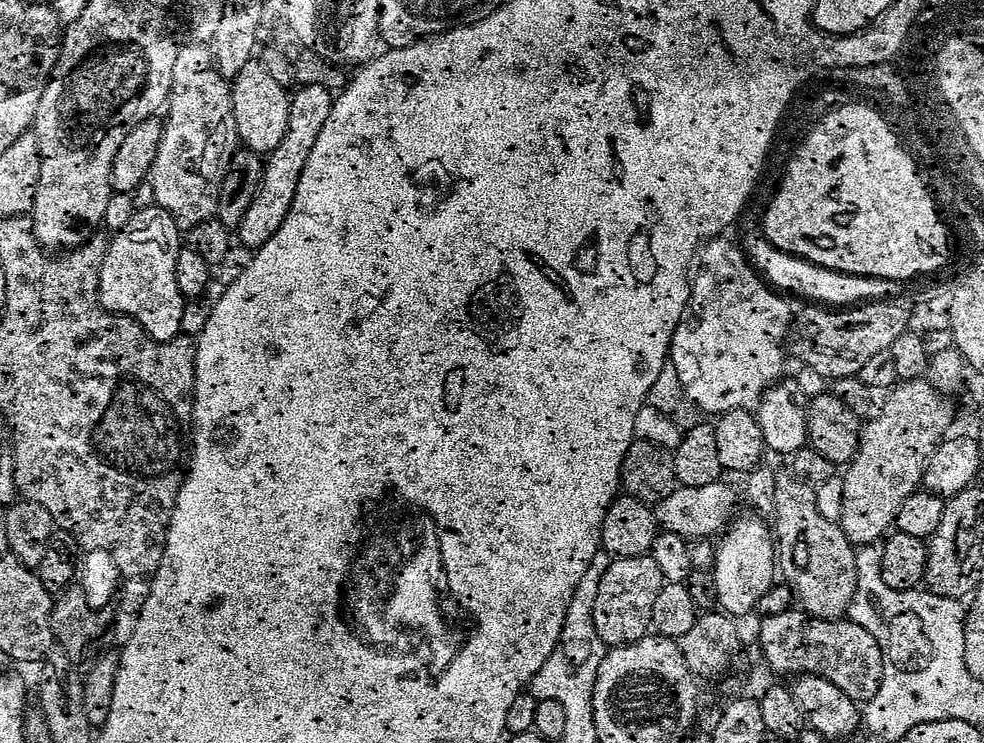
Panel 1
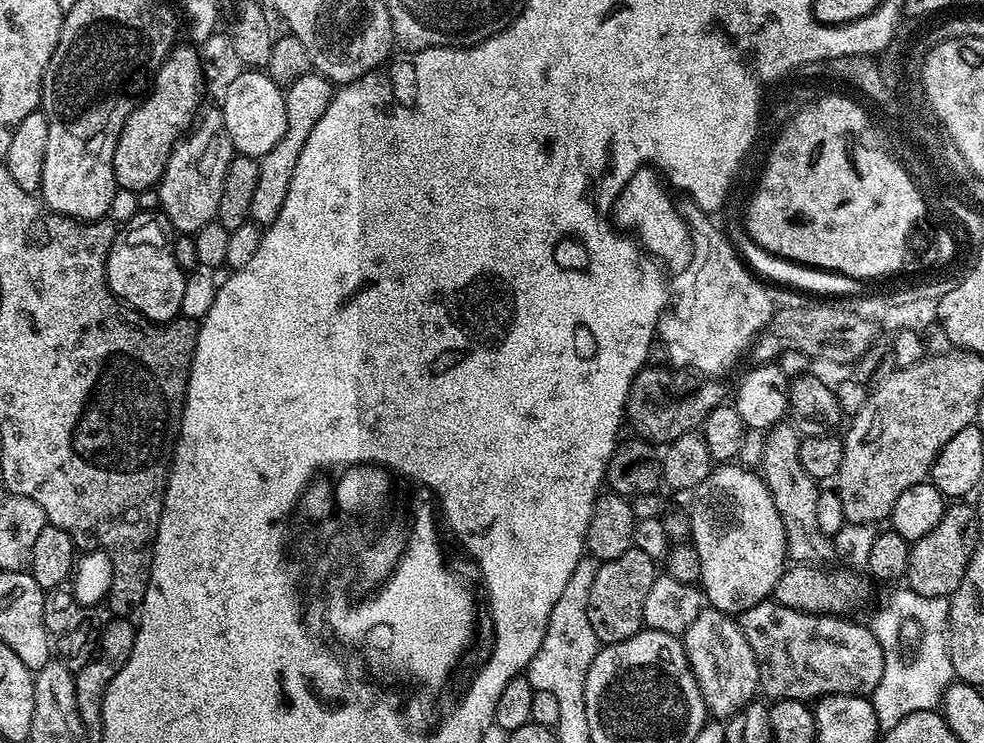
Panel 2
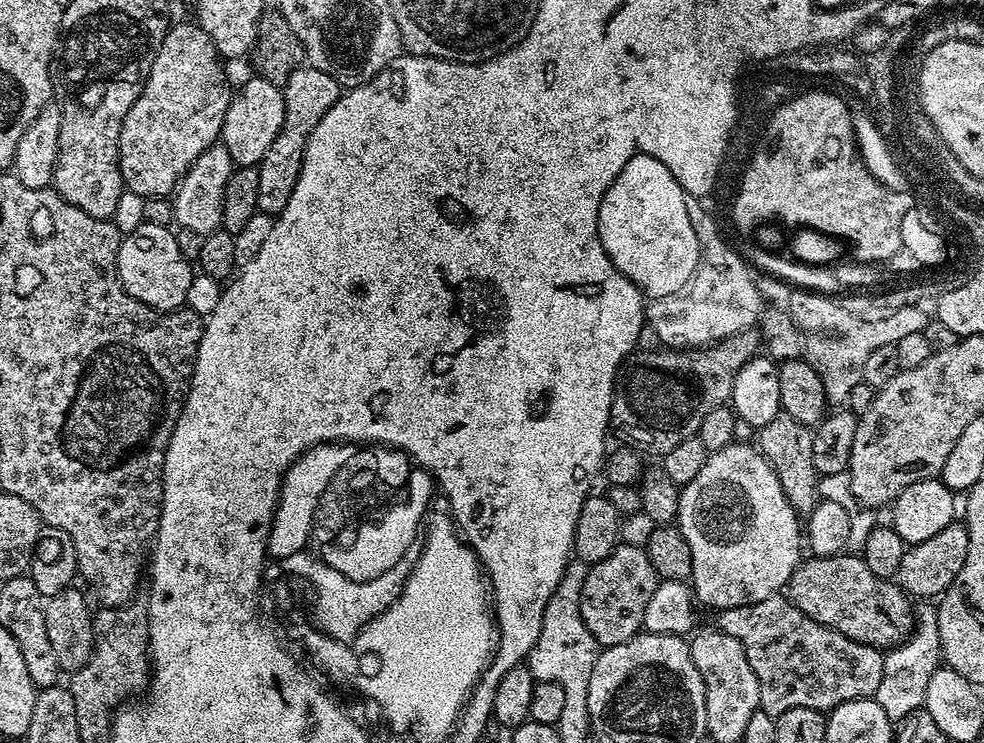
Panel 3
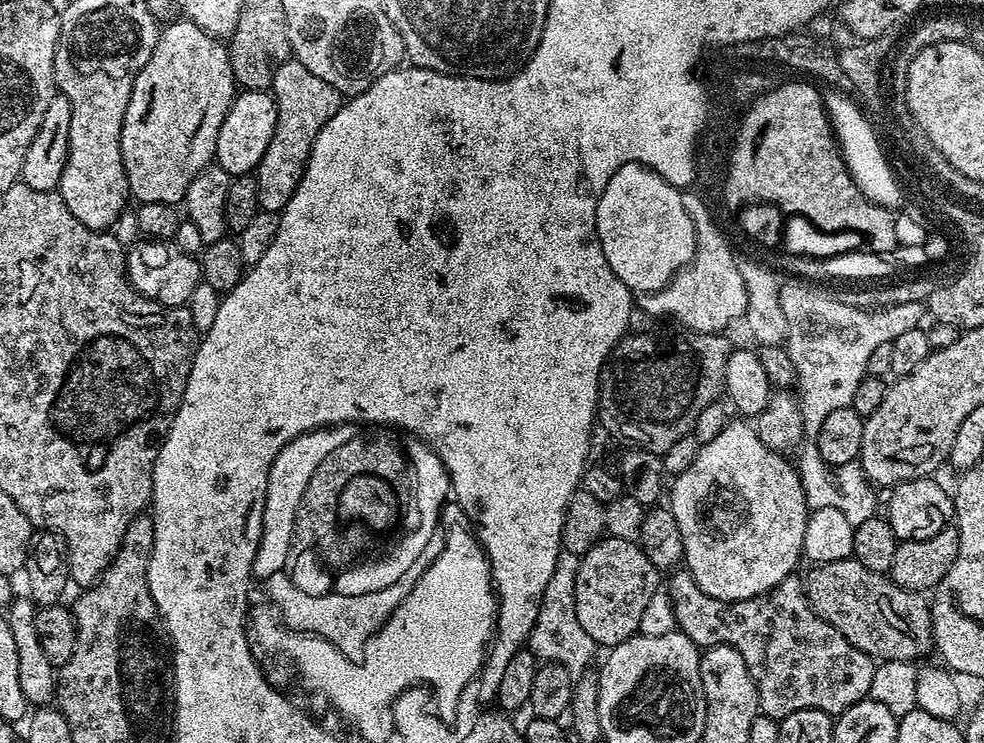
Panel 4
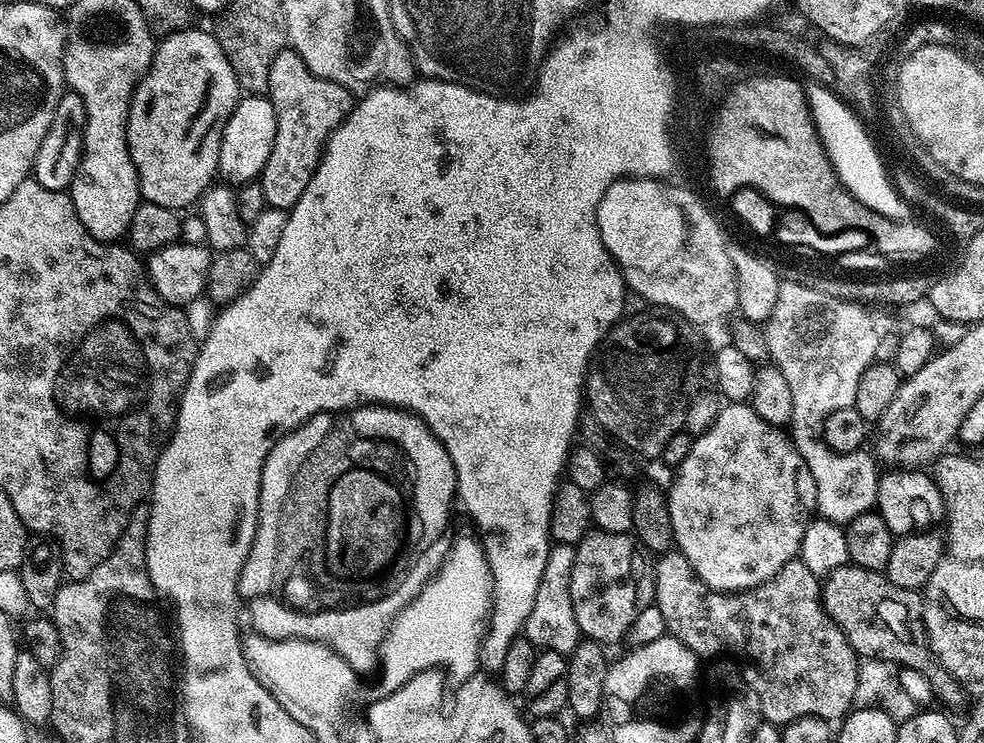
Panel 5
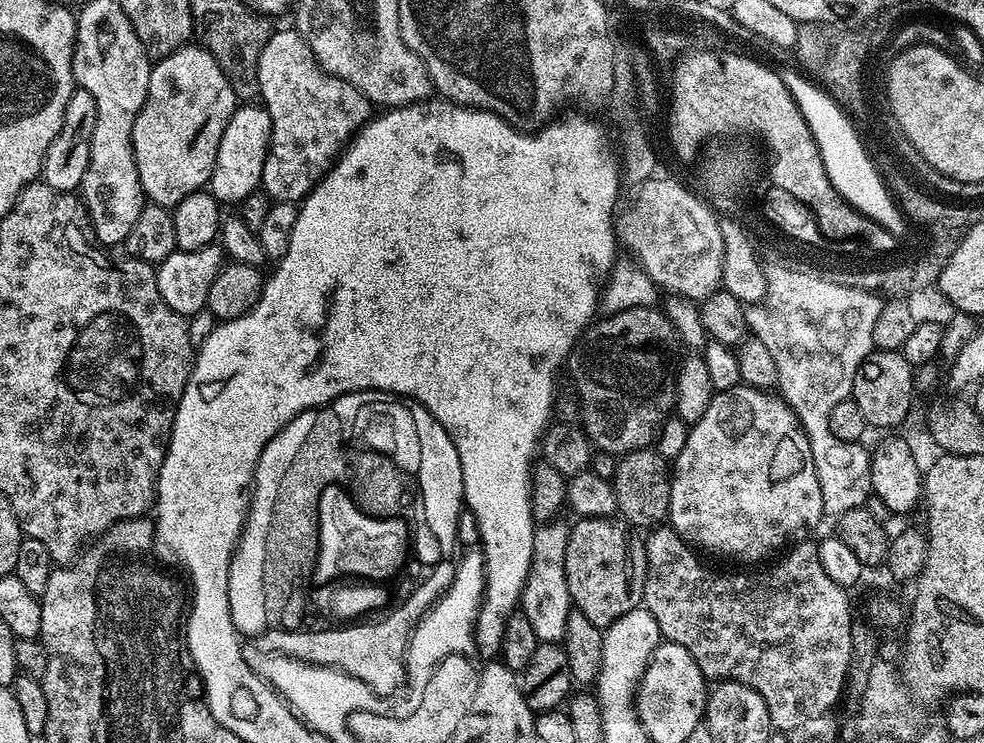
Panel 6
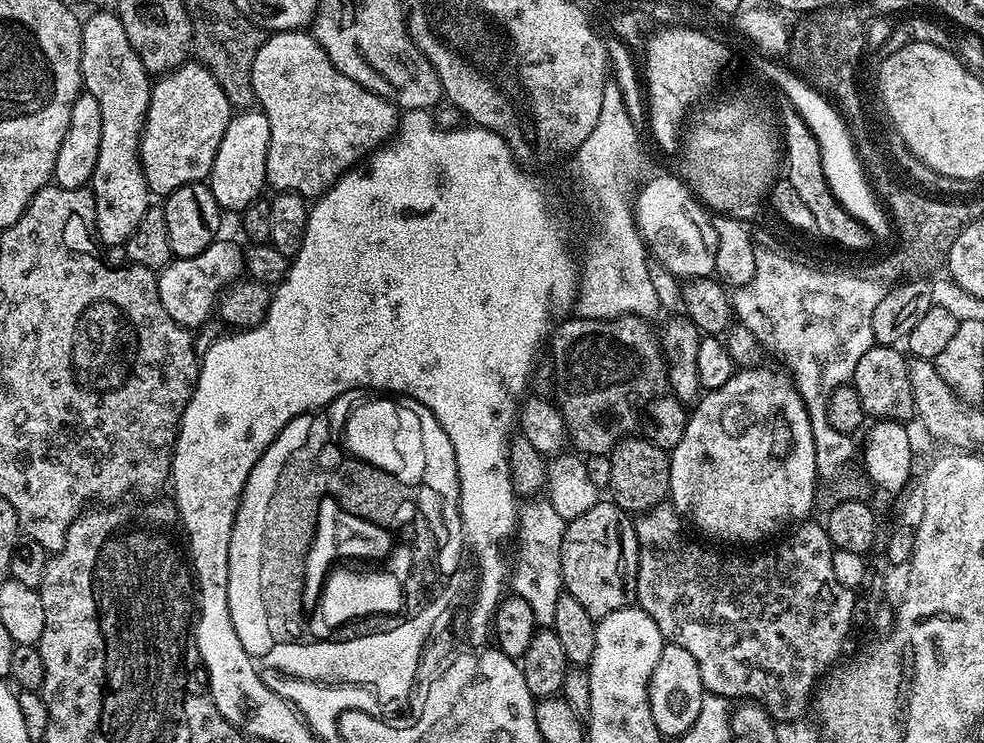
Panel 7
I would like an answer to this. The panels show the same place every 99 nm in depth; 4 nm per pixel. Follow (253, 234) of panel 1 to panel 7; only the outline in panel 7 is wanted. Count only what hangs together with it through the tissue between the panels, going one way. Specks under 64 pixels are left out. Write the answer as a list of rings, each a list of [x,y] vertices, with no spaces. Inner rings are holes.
[[[304,30],[273,32],[261,44],[252,67],[254,94],[259,111],[270,122],[266,154],[266,184],[277,193],[297,192],[305,198],[319,198],[349,168],[357,167],[395,132],[398,109],[389,100],[358,86],[330,62],[318,41]]]

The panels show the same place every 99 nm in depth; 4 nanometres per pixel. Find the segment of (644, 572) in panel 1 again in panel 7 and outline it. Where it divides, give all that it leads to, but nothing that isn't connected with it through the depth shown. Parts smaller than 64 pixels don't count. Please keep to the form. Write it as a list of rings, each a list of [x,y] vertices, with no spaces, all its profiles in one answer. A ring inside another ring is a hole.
[[[601,499],[586,514],[567,521],[562,538],[562,578],[564,590],[573,596],[595,621],[633,603],[640,554],[636,546],[634,520],[611,499]]]

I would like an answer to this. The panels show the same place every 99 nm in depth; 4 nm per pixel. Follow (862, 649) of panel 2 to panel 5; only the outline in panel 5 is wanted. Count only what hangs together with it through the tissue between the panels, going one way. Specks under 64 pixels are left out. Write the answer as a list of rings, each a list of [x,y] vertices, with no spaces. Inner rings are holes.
[[[669,550],[663,553],[657,560],[660,561],[655,561],[654,564],[654,575],[656,578],[656,599],[654,601],[654,607],[662,610],[662,618],[664,619],[664,627],[667,635],[681,640],[698,658],[704,658],[704,656],[720,656],[724,651],[728,651],[730,655],[744,660],[745,668],[742,669],[743,678],[758,694],[760,711],[763,719],[767,723],[783,726],[794,722],[798,718],[806,718],[807,716],[817,716],[829,722],[840,722],[843,721],[849,712],[853,711],[855,694],[859,686],[859,676],[862,673],[861,666],[856,665],[856,662],[858,662],[857,652],[852,649],[843,630],[836,625],[835,621],[828,616],[827,611],[824,609],[824,605],[821,603],[821,581],[799,558],[786,562],[786,566],[782,566],[782,570],[778,570],[778,574],[774,574],[774,578],[762,582],[756,588],[745,588],[742,592],[719,592],[710,586],[706,586],[706,582],[702,582],[698,578],[698,574],[692,569],[690,562],[678,550]]]

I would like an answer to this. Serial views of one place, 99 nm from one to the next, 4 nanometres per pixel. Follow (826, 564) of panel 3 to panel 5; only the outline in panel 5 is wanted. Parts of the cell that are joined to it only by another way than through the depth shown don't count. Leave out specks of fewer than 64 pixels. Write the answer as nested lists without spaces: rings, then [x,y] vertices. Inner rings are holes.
[[[849,564],[846,567],[839,567],[825,579],[822,586],[822,603],[828,616],[843,630],[852,649],[859,657],[876,658],[884,662],[892,662],[896,664],[895,666],[922,672],[930,683],[933,699],[938,702],[940,700],[945,709],[953,710],[952,708],[960,708],[965,704],[966,694],[963,683],[940,665],[940,661],[936,659],[928,645],[928,635],[924,624],[924,603],[919,591],[895,586],[888,580],[885,573]]]

